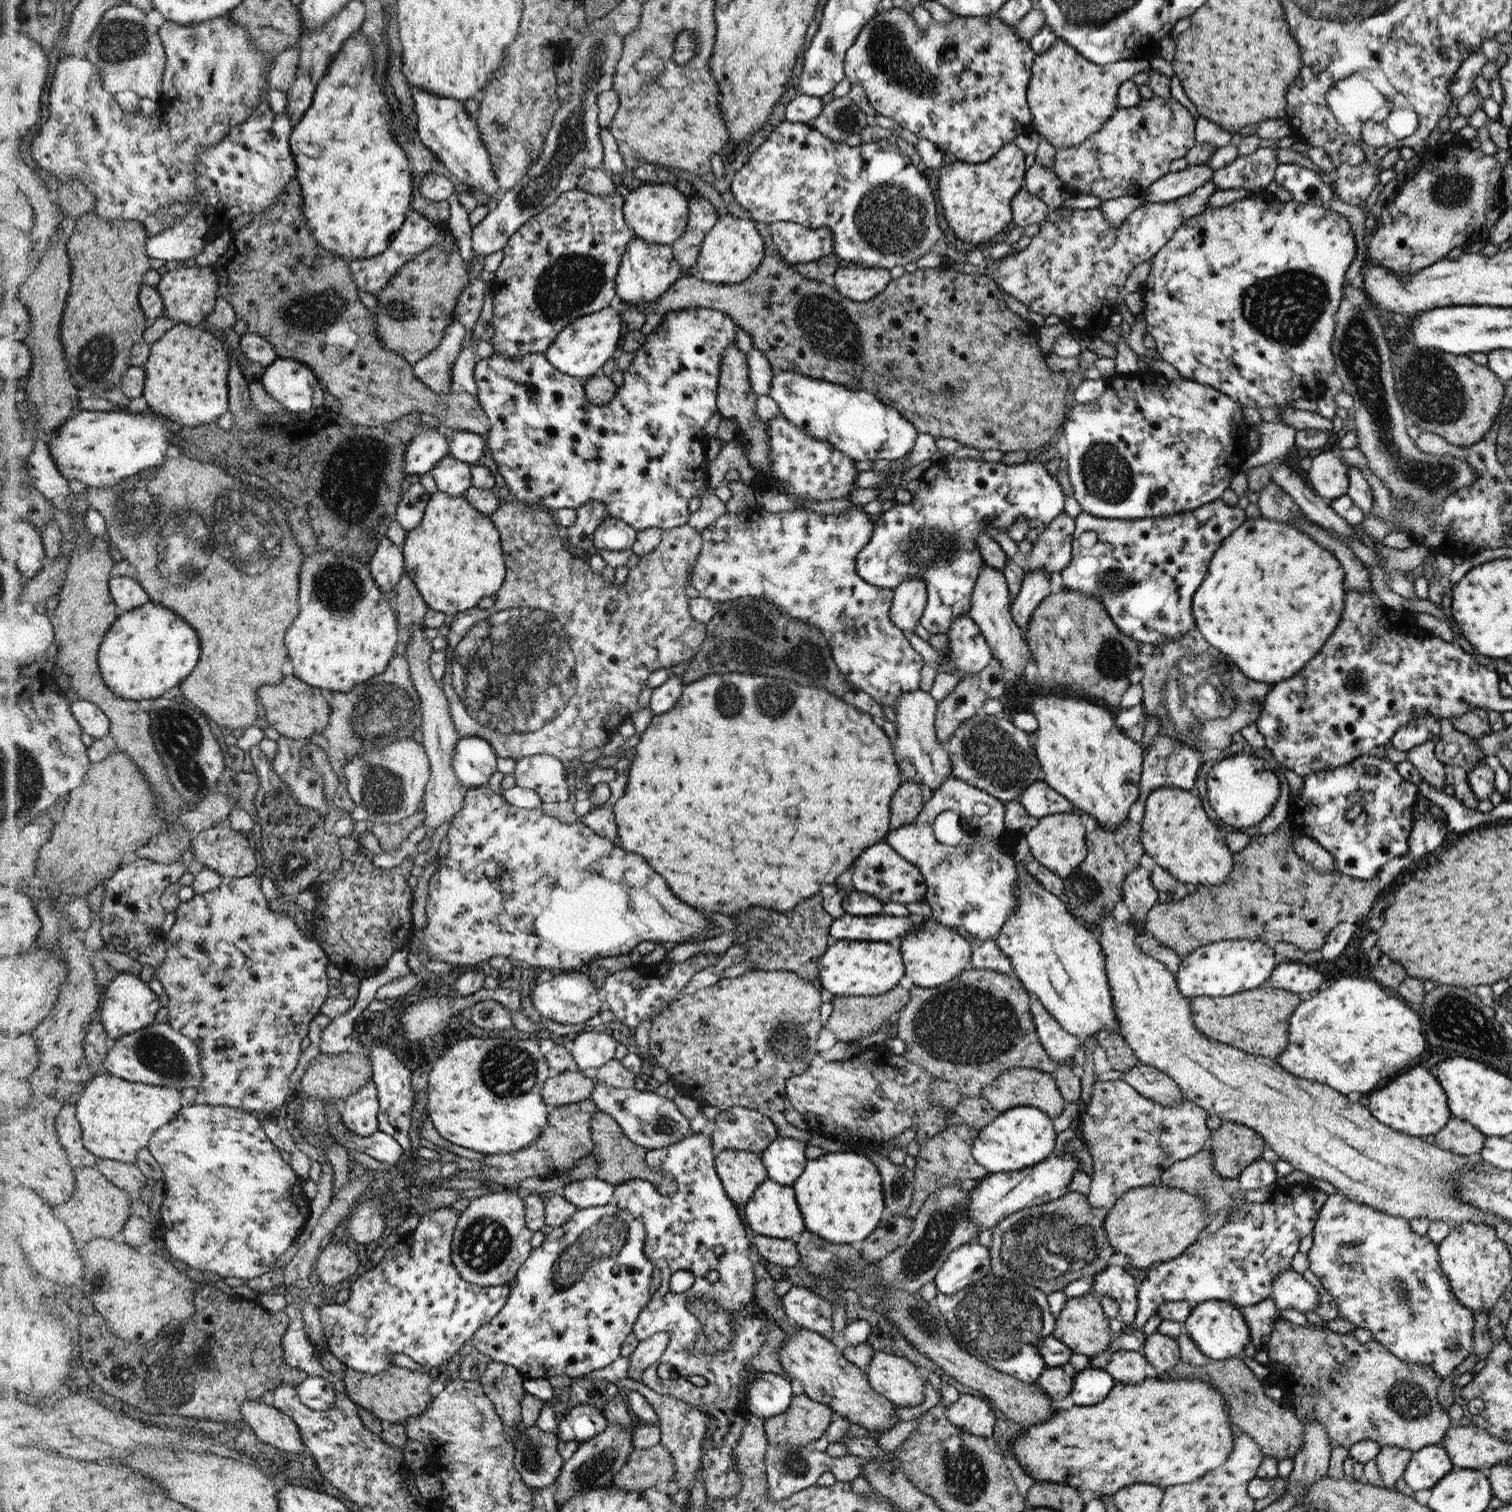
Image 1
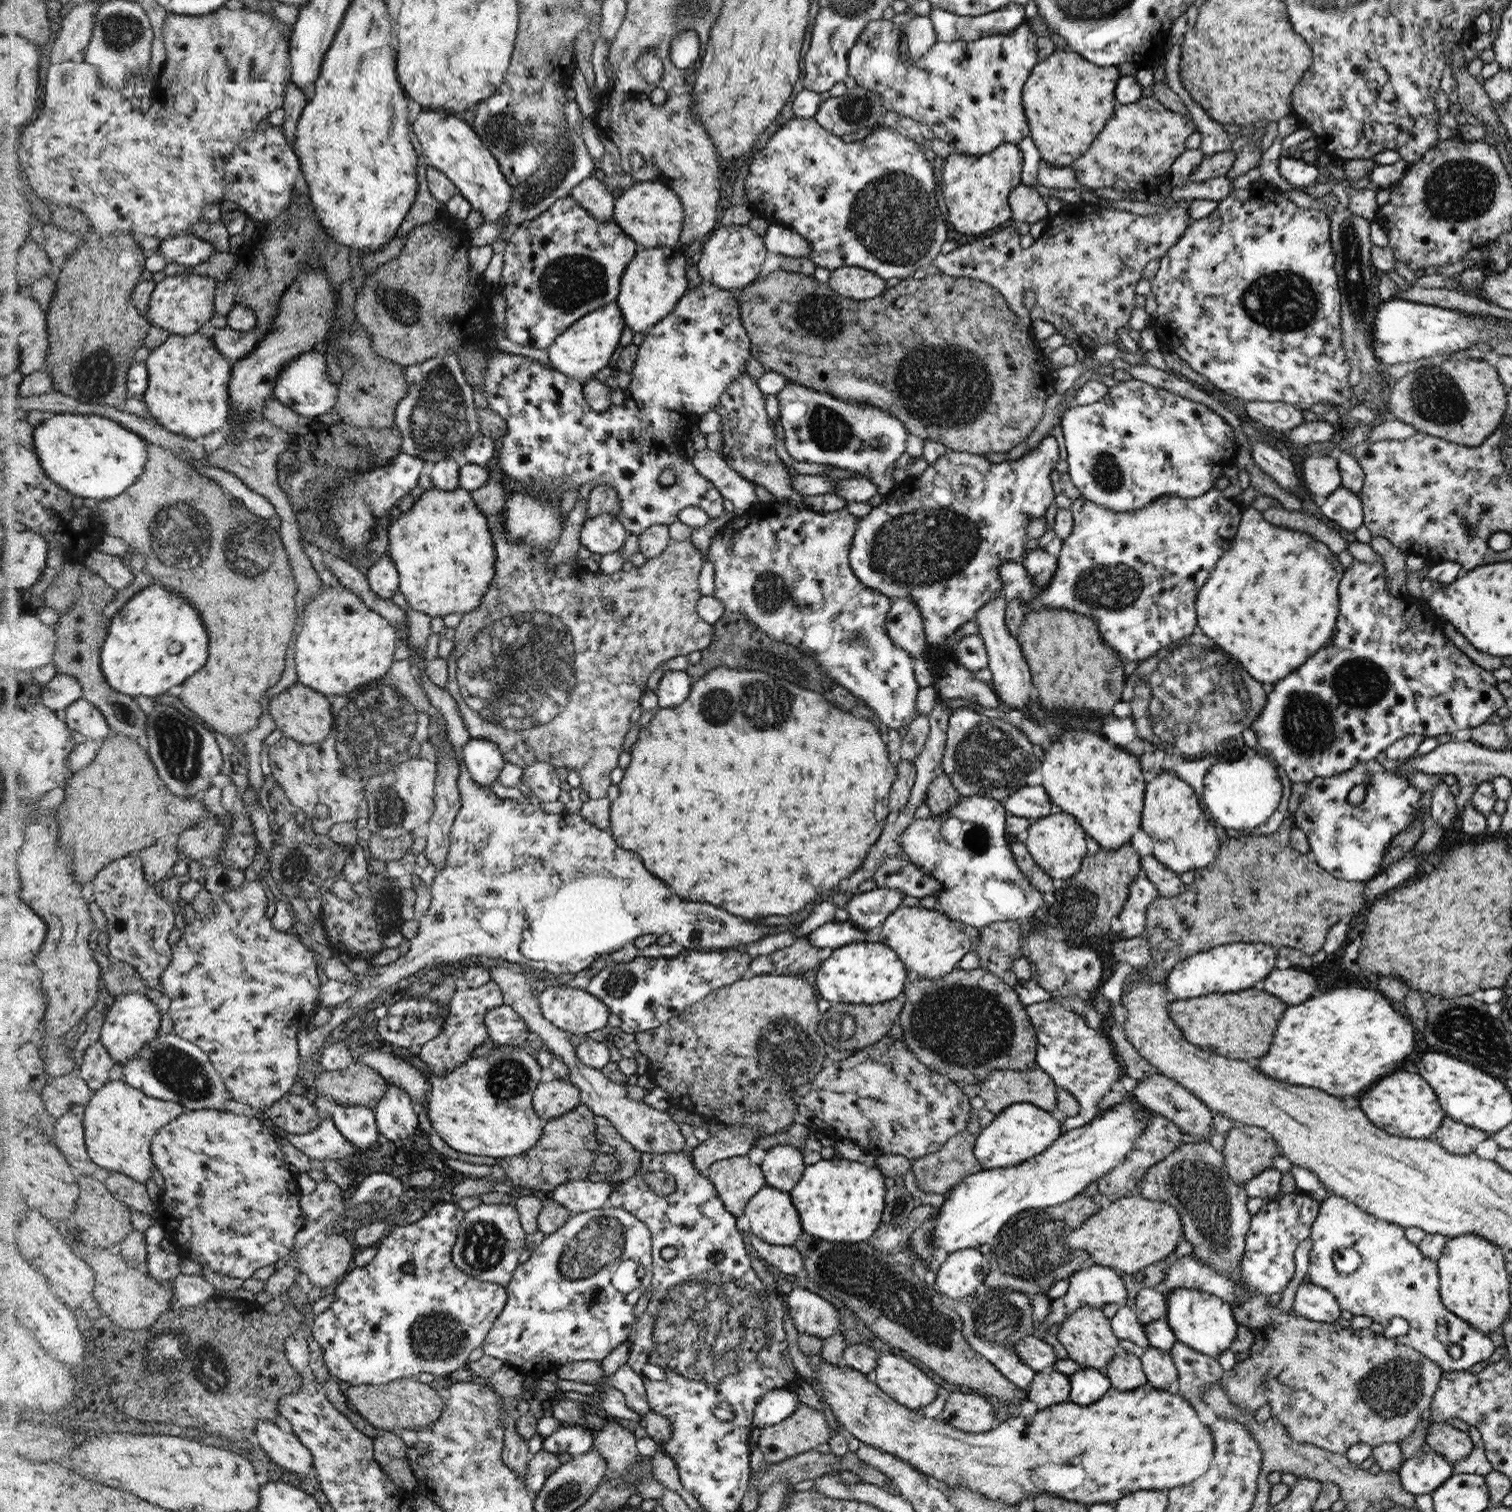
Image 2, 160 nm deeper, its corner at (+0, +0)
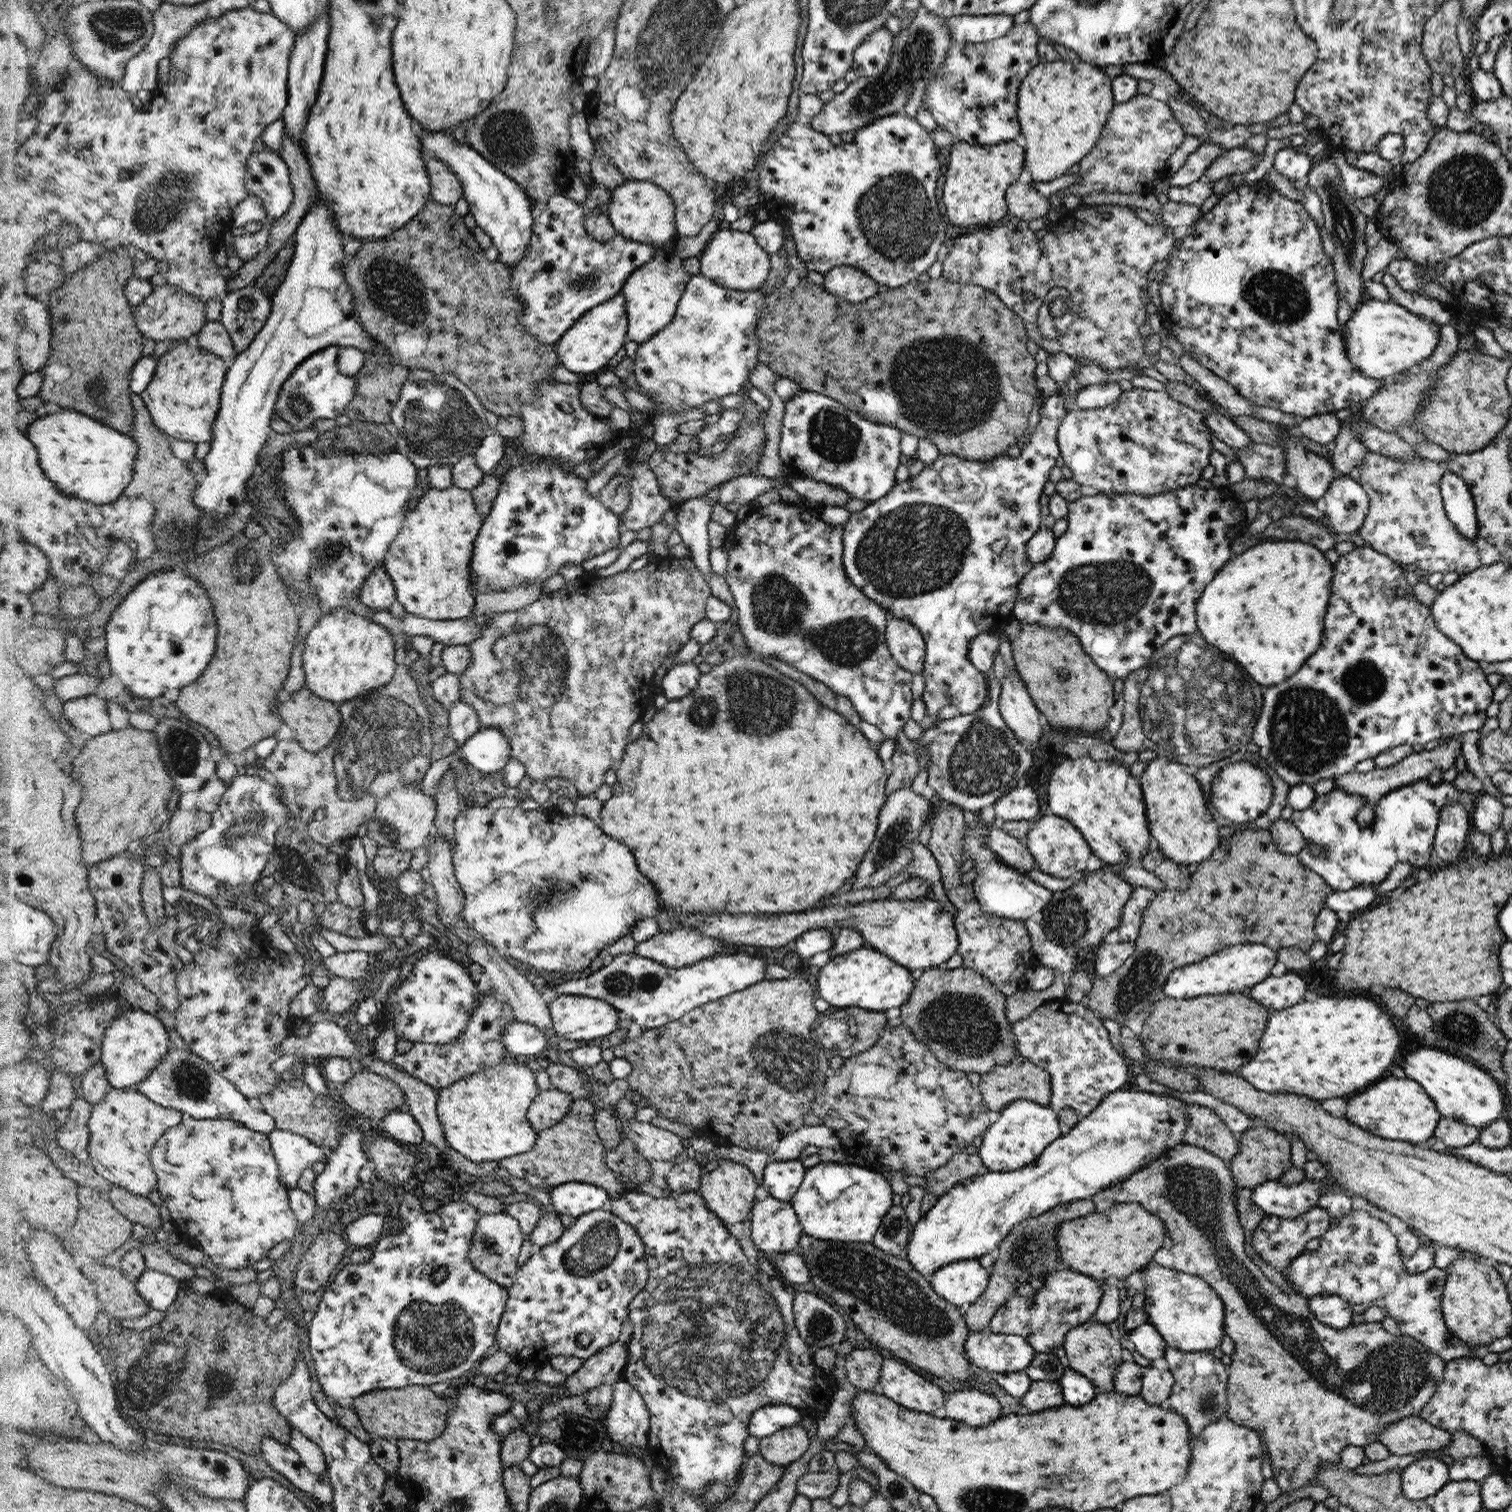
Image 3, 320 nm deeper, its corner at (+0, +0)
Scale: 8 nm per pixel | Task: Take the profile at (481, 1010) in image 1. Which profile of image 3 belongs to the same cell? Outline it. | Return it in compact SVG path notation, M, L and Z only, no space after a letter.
M515 1019L503 1032L502 1042L510 1057L535 1060L549 1046L547 1034L532 1023Z

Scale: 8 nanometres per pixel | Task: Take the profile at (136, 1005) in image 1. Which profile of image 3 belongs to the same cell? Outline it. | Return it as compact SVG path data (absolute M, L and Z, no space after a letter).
M129 1007L108 1029L103 1042L101 1062L108 1069L111 1085L115 1088L138 1089L174 1049L170 1030L158 1015L141 1008Z

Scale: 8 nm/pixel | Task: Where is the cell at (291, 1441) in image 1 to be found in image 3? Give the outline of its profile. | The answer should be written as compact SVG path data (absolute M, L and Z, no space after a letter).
M263 1438L260 1458L268 1466L272 1466L274 1470L278 1470L298 1490L302 1490L302 1492L313 1496L314 1484L318 1480L314 1480L314 1474L308 1472L308 1468L300 1462L298 1454L290 1448L288 1443L278 1442L273 1438Z

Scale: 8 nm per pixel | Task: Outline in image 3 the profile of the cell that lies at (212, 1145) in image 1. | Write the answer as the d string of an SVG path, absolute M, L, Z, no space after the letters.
M186 1115L182 1125L171 1129L157 1143L156 1149L153 1151L153 1165L158 1177L160 1177L159 1193L164 1198L165 1204L171 1212L175 1230L180 1234L183 1241L204 1251L205 1255L210 1256L212 1262L216 1266L220 1266L220 1268L236 1269L250 1268L250 1266L260 1268L265 1266L267 1264L267 1253L272 1247L284 1242L284 1240L294 1239L294 1232L296 1232L296 1228L300 1227L300 1223L296 1222L296 1217L290 1210L288 1202L288 1192L290 1190L280 1185L278 1163L276 1163L276 1159L272 1155L268 1136L246 1127L243 1123L228 1119L198 1119L193 1118L191 1115Z

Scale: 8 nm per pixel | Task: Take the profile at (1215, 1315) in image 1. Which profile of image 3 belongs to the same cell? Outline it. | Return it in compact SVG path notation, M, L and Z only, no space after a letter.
M1152 1261L1150 1264L1143 1268L1146 1270L1143 1276L1144 1294L1146 1298L1145 1311L1147 1312L1147 1317L1149 1322L1153 1324L1155 1330L1159 1332L1159 1335L1167 1342L1168 1347L1176 1348L1178 1350L1184 1350L1186 1352L1196 1352L1196 1351L1212 1351L1216 1346L1220 1345L1222 1336L1225 1335L1224 1332L1224 1315L1225 1306L1220 1297L1214 1292L1214 1289L1203 1279L1196 1275L1188 1274L1184 1271L1179 1271L1176 1269L1164 1268L1164 1266L1158 1265L1156 1262Z

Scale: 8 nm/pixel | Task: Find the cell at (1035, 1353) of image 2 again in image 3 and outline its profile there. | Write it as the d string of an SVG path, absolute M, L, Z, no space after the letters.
M985 1329L969 1335L965 1353L974 1366L1000 1373L1024 1371L1037 1352L1023 1336L994 1334Z

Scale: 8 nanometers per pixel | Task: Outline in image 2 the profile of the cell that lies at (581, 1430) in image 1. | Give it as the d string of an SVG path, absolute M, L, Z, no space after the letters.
M575 1424L560 1426L555 1433L543 1438L542 1449L559 1456L567 1452L578 1455L588 1452L593 1445L596 1432Z

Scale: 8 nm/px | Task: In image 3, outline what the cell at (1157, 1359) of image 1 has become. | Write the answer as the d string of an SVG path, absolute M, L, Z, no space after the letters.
M1152 1364L1146 1366L1140 1393L1142 1399L1152 1406L1166 1405L1175 1381L1176 1379L1169 1370L1159 1370Z

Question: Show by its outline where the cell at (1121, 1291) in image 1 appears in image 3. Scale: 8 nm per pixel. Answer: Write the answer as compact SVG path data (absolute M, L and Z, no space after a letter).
M1070 1269L1050 1271L1043 1276L1043 1288L1032 1297L1014 1295L994 1313L988 1330L994 1334L1023 1336L1037 1353L1055 1353L1062 1348L1069 1330L1095 1318L1104 1281Z

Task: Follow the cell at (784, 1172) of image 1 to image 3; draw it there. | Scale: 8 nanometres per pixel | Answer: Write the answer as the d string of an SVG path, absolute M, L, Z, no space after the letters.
M798 1159L792 1161L770 1160L764 1167L763 1192L782 1202L792 1201L802 1186L807 1172L802 1162Z

